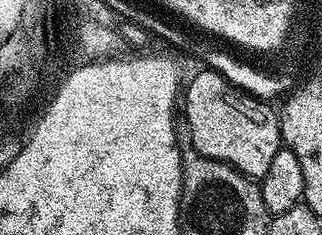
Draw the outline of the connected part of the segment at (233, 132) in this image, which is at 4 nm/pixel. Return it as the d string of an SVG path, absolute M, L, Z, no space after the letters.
M202 70L193 76L193 81L183 88L183 104L185 100L185 124L189 127L189 140L193 143L192 151L199 156L222 160L237 168L245 176L260 178L267 174L267 166L271 166L271 158L281 147L281 121L278 113L273 113L273 104L266 102L241 88L237 88L227 78L212 70Z

